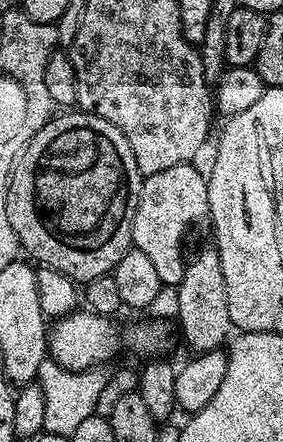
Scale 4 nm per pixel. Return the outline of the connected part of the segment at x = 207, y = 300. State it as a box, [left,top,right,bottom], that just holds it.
[177,248,233,354]

